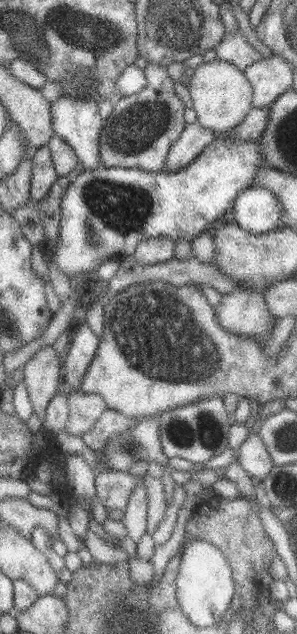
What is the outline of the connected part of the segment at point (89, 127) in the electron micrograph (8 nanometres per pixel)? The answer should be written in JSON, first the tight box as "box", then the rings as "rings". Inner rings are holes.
{"box":[50,96,102,170],"rings":[[[60,96],[50,104],[50,127],[54,135],[61,137],[73,149],[77,163],[85,170],[100,167],[98,134],[102,130],[102,119],[94,101],[78,101]]]}

